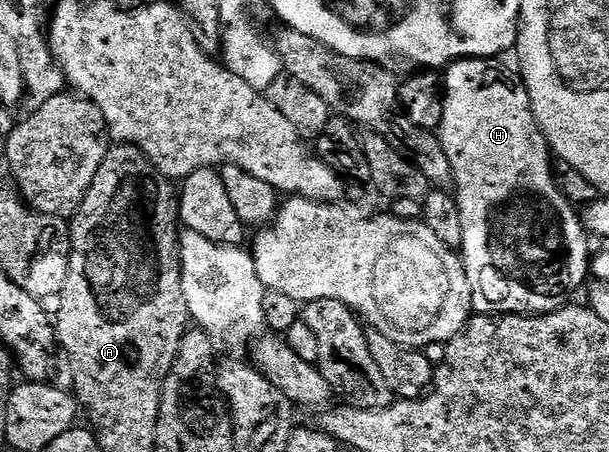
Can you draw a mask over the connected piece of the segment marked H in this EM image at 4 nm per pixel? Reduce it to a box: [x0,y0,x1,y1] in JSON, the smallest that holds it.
[436,58,592,316]

